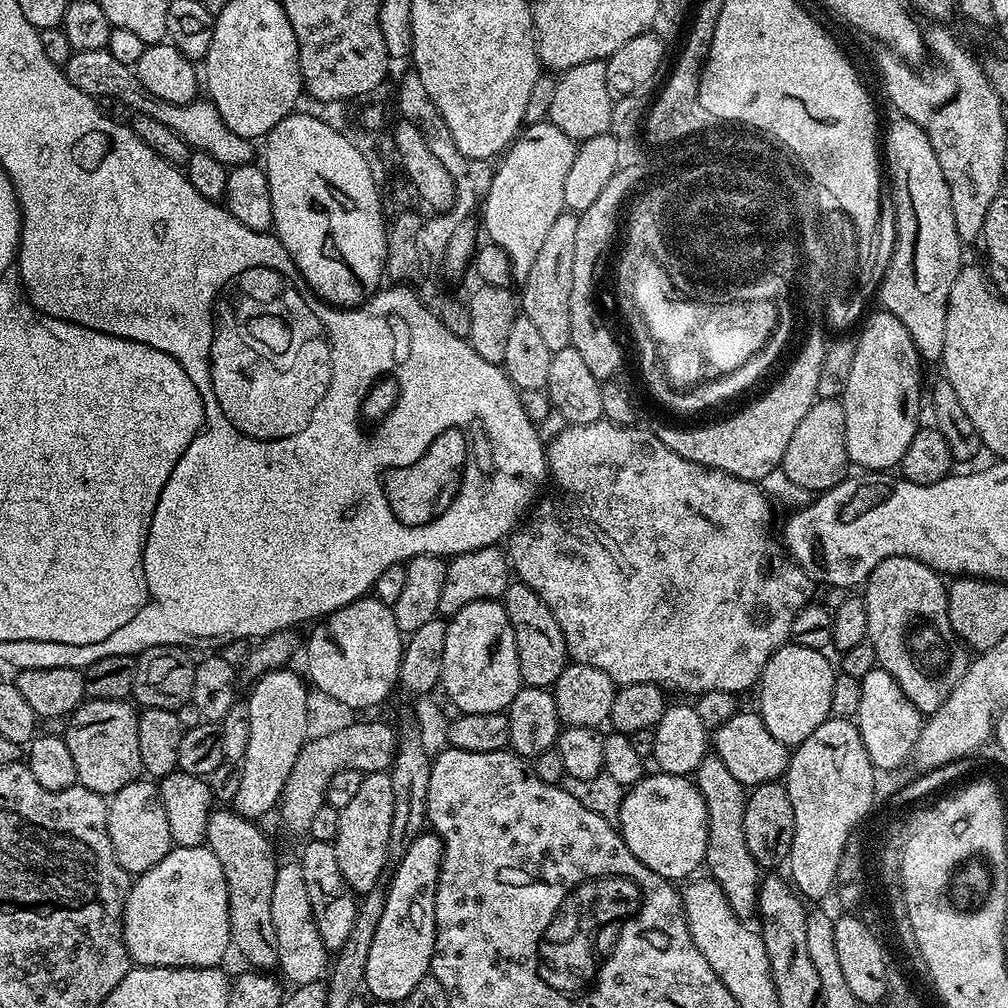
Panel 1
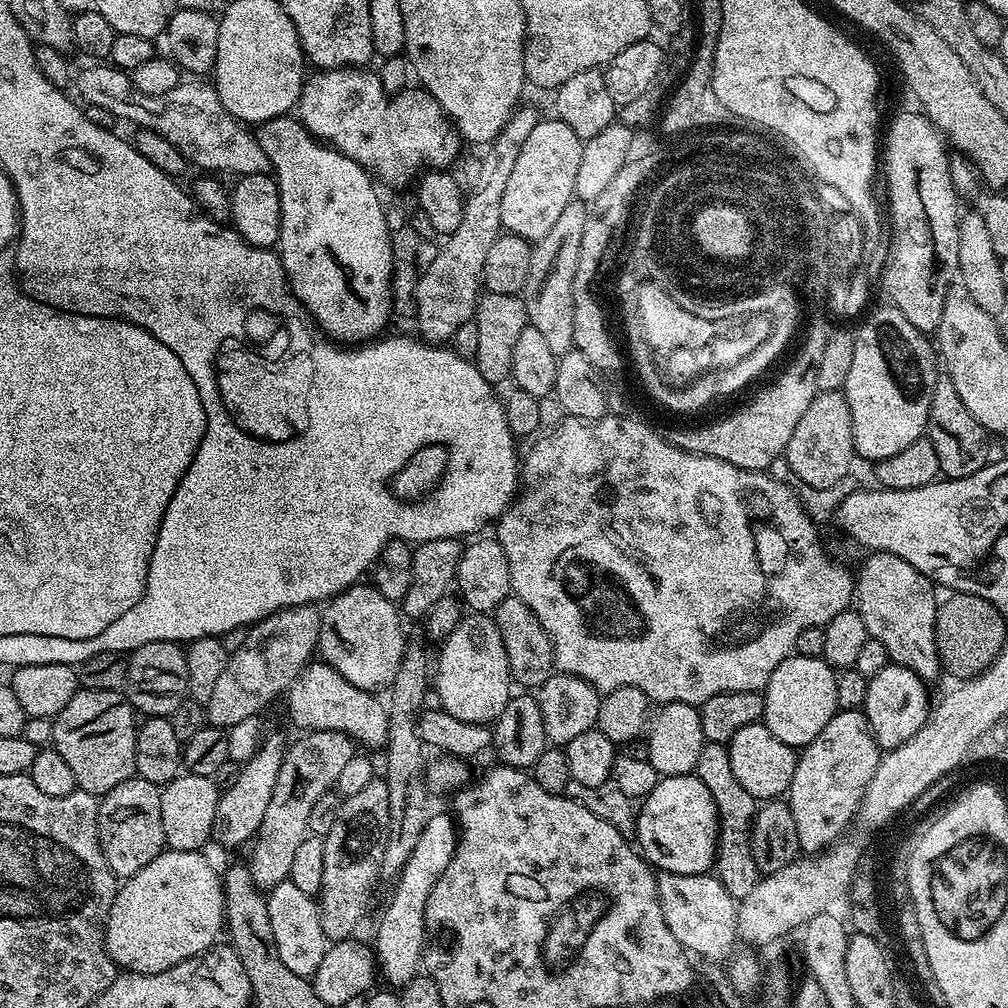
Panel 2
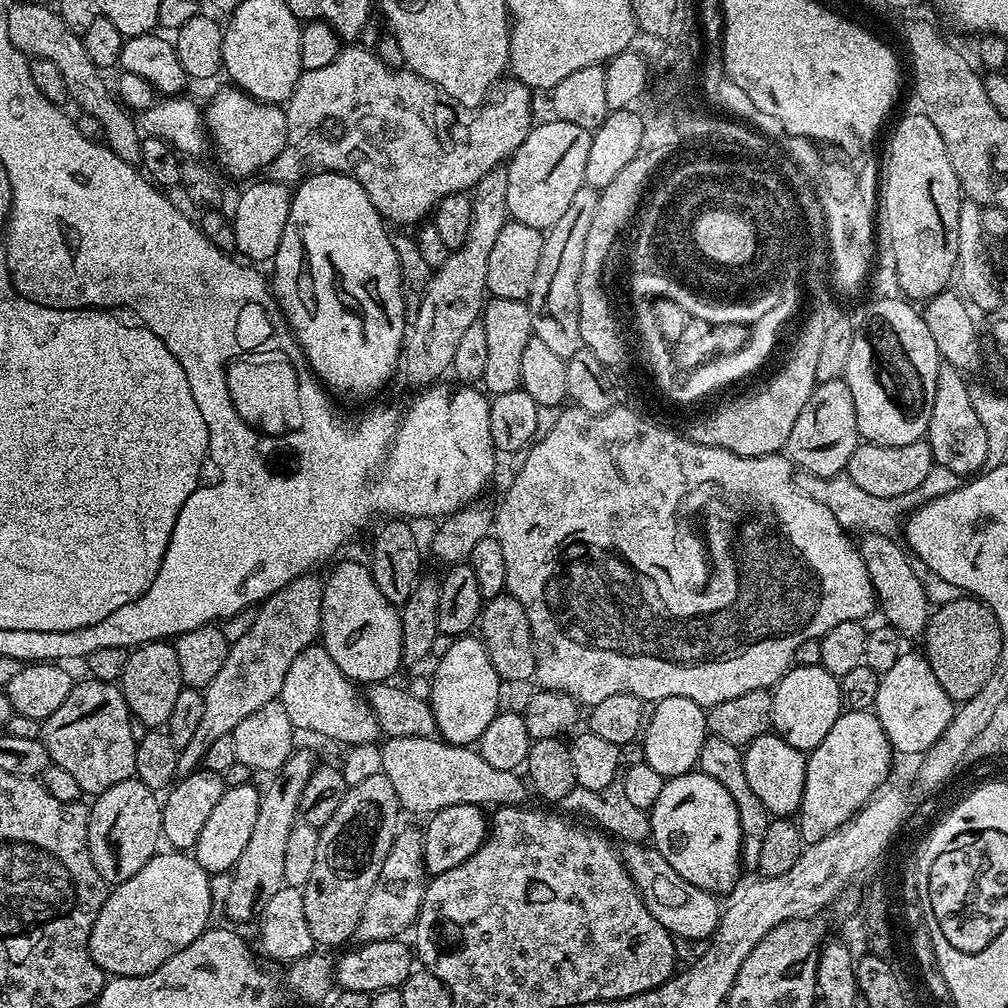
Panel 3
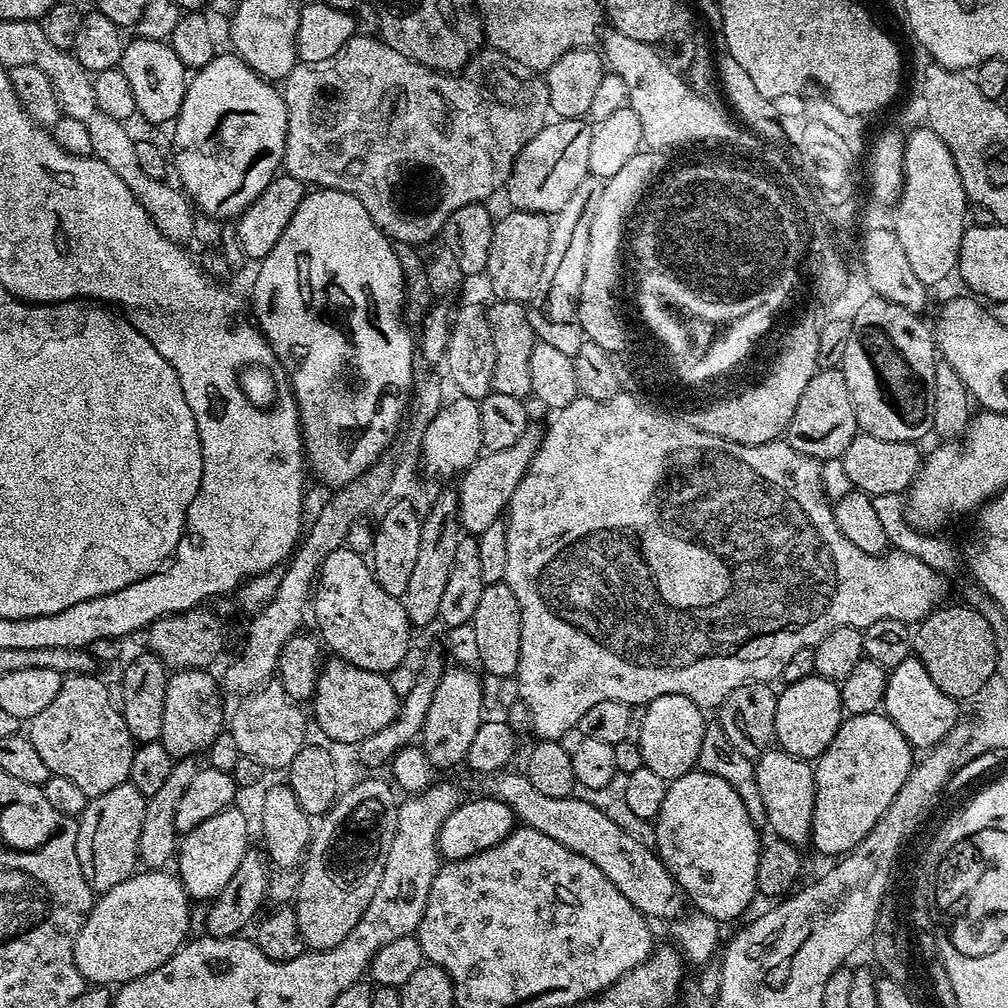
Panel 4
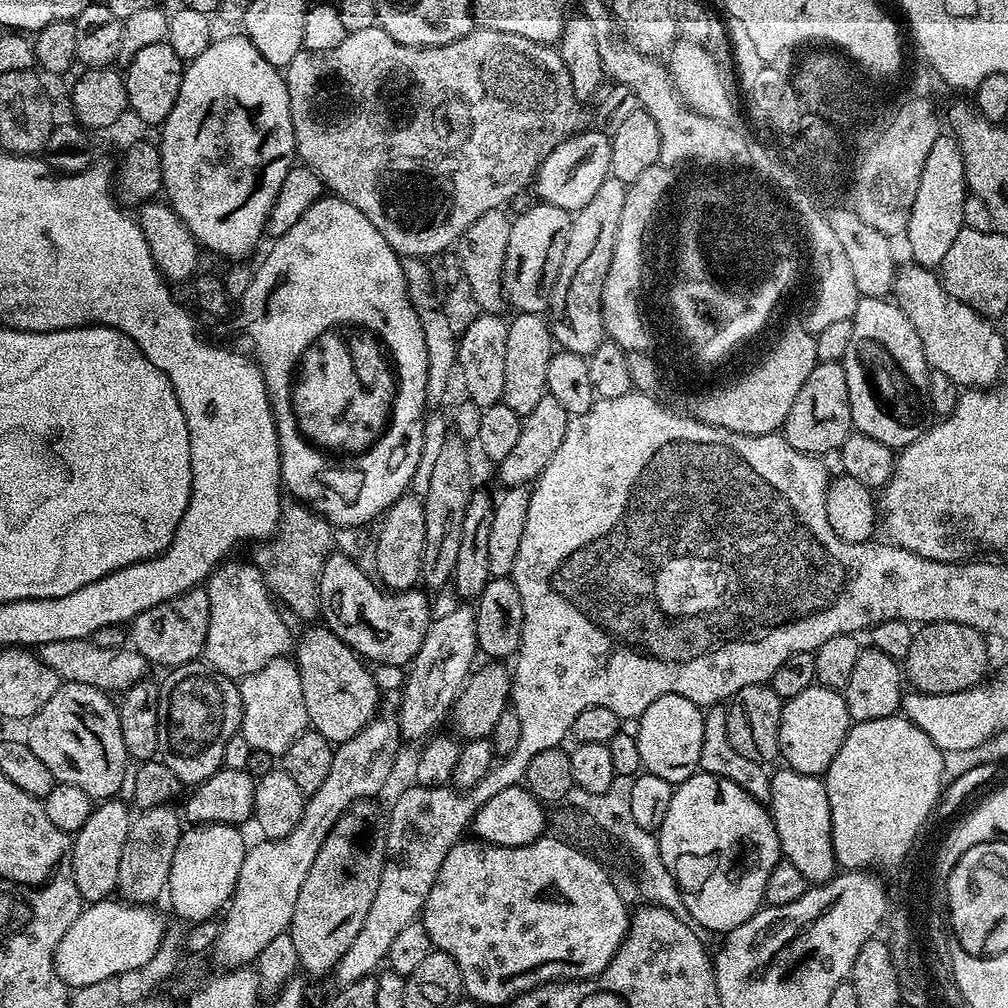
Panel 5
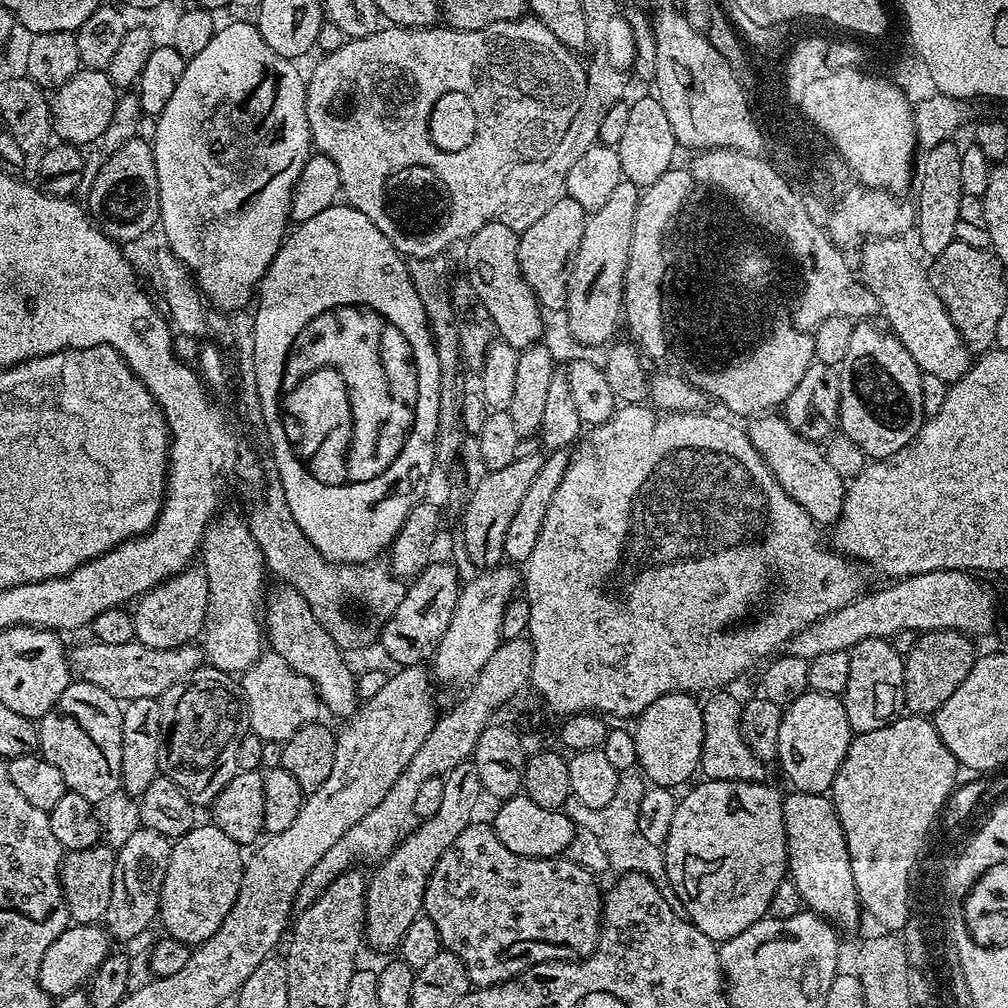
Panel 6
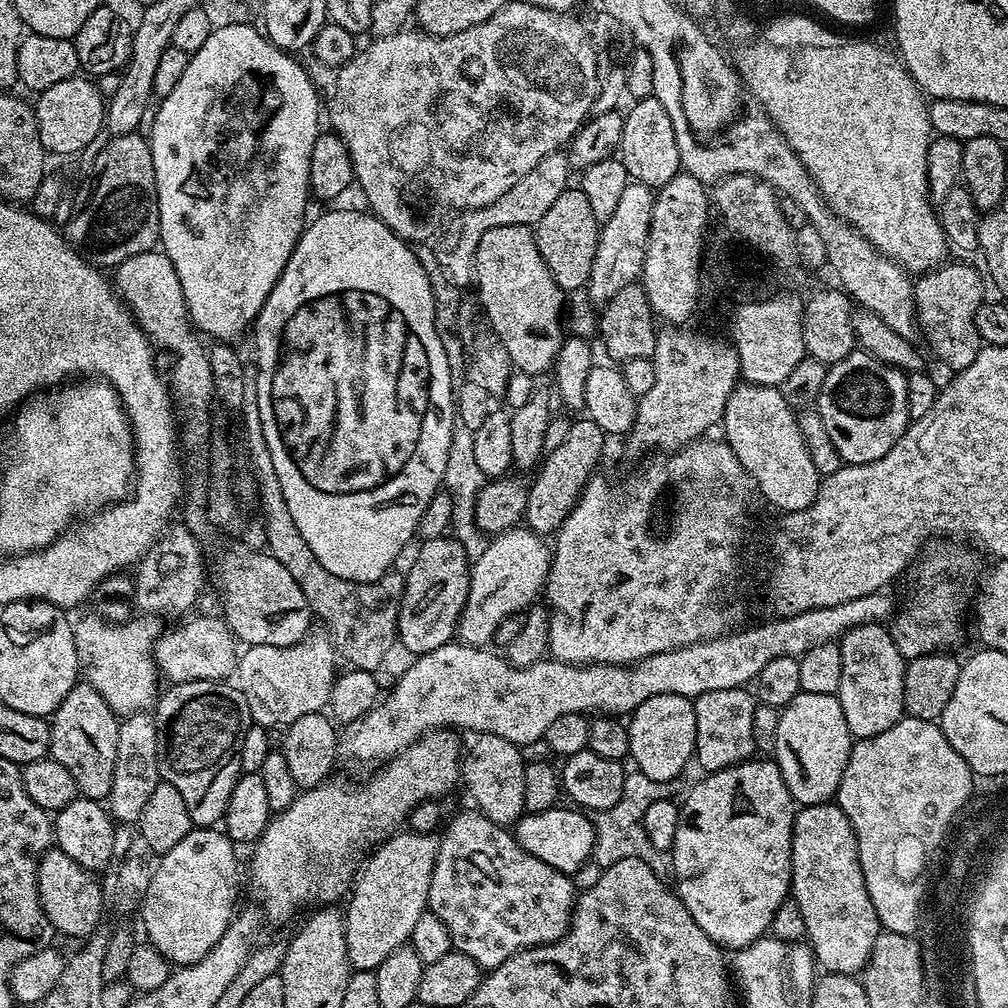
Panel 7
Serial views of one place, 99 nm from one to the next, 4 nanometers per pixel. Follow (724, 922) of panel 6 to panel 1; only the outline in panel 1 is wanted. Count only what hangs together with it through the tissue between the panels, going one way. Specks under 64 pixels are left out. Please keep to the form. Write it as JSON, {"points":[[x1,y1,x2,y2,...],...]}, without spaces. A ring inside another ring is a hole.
{"points":[[662,771,655,775,645,775,643,780,625,791,618,831,638,862,654,870,654,874,663,880,684,882,693,875,691,872,696,867,704,864,708,837,706,806,702,794,688,776,672,776]]}

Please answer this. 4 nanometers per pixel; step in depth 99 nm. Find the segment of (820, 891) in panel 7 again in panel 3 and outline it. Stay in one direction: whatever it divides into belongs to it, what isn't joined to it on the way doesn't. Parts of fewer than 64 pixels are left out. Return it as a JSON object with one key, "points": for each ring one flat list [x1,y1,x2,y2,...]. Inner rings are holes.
{"points":[[765,734,754,738,742,749,746,779,750,790,754,790,758,802,766,806,769,814,776,818,792,818,799,813,802,802,802,790,806,780,805,753,799,752,790,742,775,734]]}

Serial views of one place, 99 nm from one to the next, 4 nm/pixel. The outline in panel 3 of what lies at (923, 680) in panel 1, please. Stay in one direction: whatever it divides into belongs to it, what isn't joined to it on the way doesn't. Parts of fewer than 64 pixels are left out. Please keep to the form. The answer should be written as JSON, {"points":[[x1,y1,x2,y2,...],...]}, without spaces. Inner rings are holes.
{"points":[[873,532,865,535,863,538,865,540,862,542,859,541,858,544,860,557,866,566,866,574,870,578,872,588,876,591,878,612,881,612,888,619,885,620,887,627,896,628,900,632,901,637,919,637,924,629,928,627,930,603,926,596,926,591,923,590,922,582,918,580,917,575,911,569,912,560,910,559,909,553,899,543,896,545,894,542,896,540,892,536,883,536,882,533]]}

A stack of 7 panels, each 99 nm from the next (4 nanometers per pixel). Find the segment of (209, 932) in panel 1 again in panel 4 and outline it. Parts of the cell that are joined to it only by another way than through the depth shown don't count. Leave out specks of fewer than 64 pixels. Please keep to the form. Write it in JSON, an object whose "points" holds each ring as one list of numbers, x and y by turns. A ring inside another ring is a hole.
{"points":[[140,870,126,882,118,882,118,886,114,886,109,892,99,893,82,930,78,930,72,951,74,962,89,985,129,984,134,978,142,978,150,974,150,970,158,970,158,966,166,963,189,939,188,923,192,920,191,906,193,905,179,875,169,872,168,870]]}

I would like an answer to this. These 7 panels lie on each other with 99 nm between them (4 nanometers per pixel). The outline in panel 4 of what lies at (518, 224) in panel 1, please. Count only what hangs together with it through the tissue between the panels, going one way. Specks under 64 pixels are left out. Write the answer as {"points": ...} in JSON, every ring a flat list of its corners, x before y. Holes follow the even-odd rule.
{"points":[[560,118,550,122,524,147,506,185,506,193,508,192,509,198,512,199,513,209,543,212,549,218,555,217,555,212,567,210,568,203,579,194,584,179,589,179,592,170,593,149,598,136,595,131,592,133,591,126,593,127,584,118]]}

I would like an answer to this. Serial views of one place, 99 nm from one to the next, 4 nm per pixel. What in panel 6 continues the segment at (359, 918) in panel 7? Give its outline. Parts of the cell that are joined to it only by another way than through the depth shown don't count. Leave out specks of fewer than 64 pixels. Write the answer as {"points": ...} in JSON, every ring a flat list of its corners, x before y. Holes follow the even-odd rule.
{"points":[[471,759,463,760,454,770,445,772,442,786,442,803,438,814,428,820,421,820,416,827,401,840,381,864,375,865,376,872,366,884,364,893,364,935,366,944,376,952,395,953,400,947,410,922,421,915,424,906,424,891,428,885,438,858,446,854,450,842,474,823,472,816,480,804,480,796,485,795,484,783,478,774,478,766]]}

